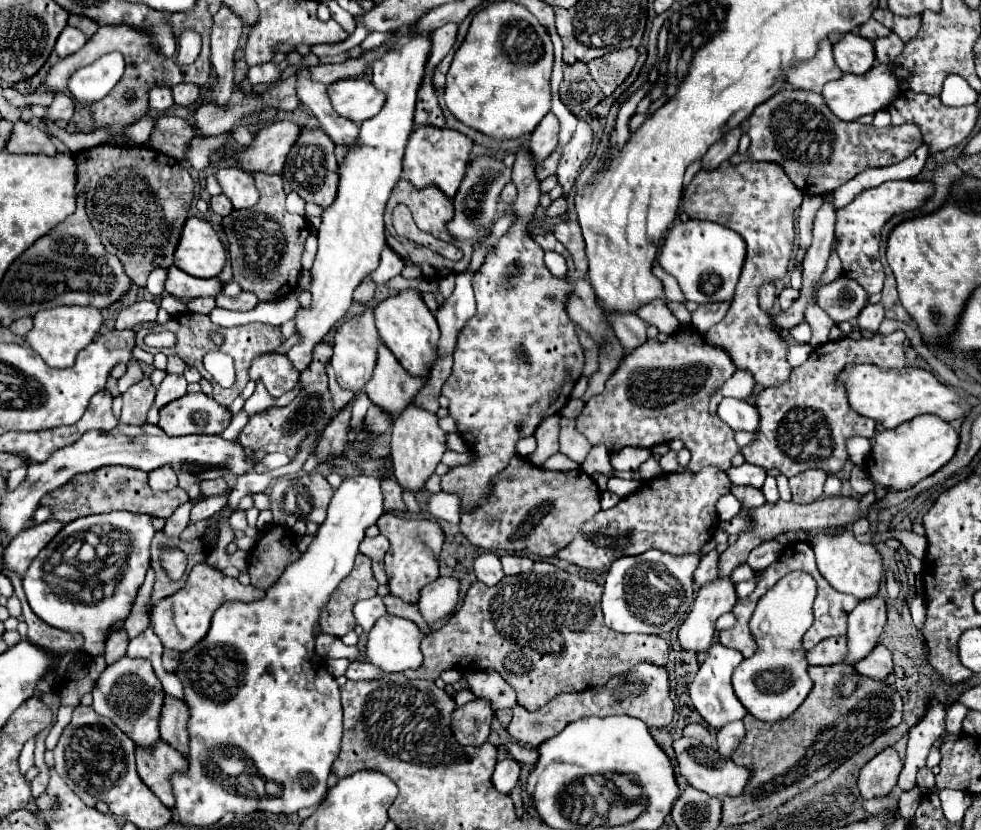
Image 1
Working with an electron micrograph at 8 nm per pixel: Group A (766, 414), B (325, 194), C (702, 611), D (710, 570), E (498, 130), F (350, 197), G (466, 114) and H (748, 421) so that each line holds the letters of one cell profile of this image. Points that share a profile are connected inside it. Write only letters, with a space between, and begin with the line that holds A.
A
B
C
D
E G
F
H

